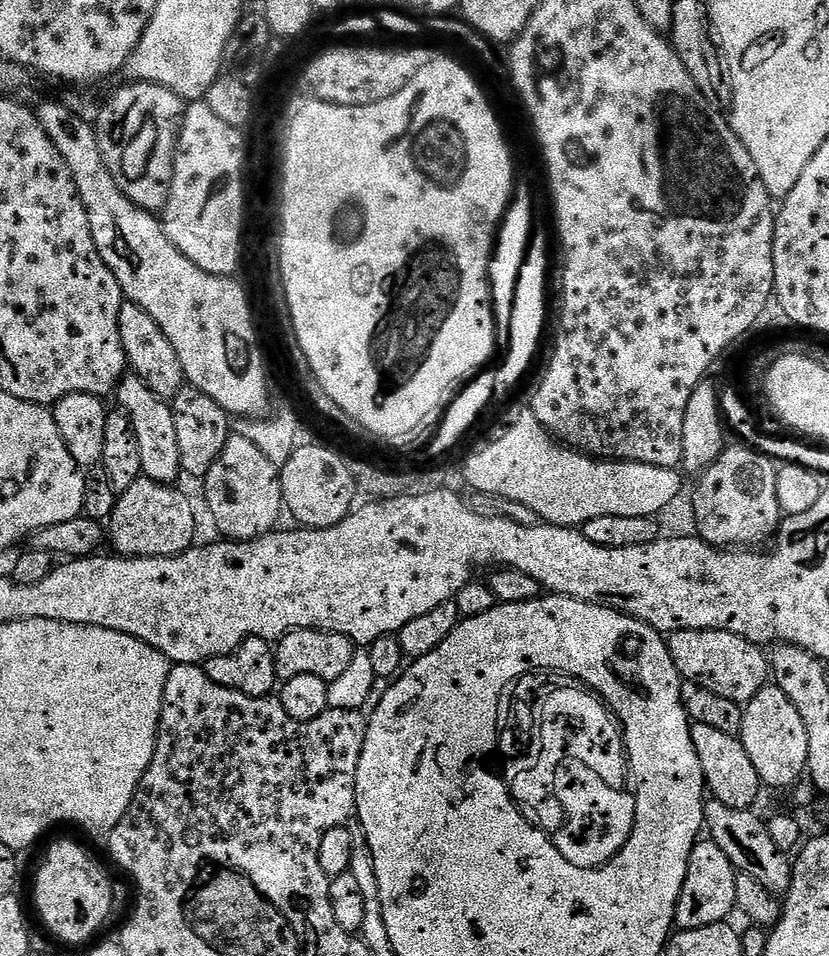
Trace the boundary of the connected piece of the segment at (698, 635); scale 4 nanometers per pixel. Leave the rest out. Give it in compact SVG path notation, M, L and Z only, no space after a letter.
M682 630L673 632L666 640L670 654L674 658L674 666L680 671L687 683L697 684L706 690L714 690L714 694L722 694L722 698L730 698L730 702L741 706L749 704L760 693L770 680L770 660L765 649L758 644L751 644L738 634L730 634L726 630Z

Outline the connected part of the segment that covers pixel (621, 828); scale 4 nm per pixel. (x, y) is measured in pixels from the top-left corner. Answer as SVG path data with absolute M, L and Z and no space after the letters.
M589 783L586 795L590 802L572 812L572 824L564 824L555 833L554 843L557 850L579 868L600 868L617 856L632 837L636 821L636 800L628 800L628 796L616 796L616 792L608 792L604 784Z

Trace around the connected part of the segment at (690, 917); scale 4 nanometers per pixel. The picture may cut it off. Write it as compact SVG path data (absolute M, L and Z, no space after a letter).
M704 838L697 842L690 854L686 882L678 898L675 927L683 930L725 923L729 919L728 915L735 910L736 904L738 908L736 879L738 879L738 873L730 862L730 858L726 858L726 854L718 850L718 846L711 838Z

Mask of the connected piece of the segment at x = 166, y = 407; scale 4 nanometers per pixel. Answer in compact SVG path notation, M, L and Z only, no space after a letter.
M135 374L125 375L114 396L115 399L120 399L119 407L132 417L132 422L136 425L136 437L140 443L147 475L159 483L171 485L172 479L176 475L179 477L182 469L178 454L178 430L174 430L174 411L169 401L154 395L146 382L142 382Z

